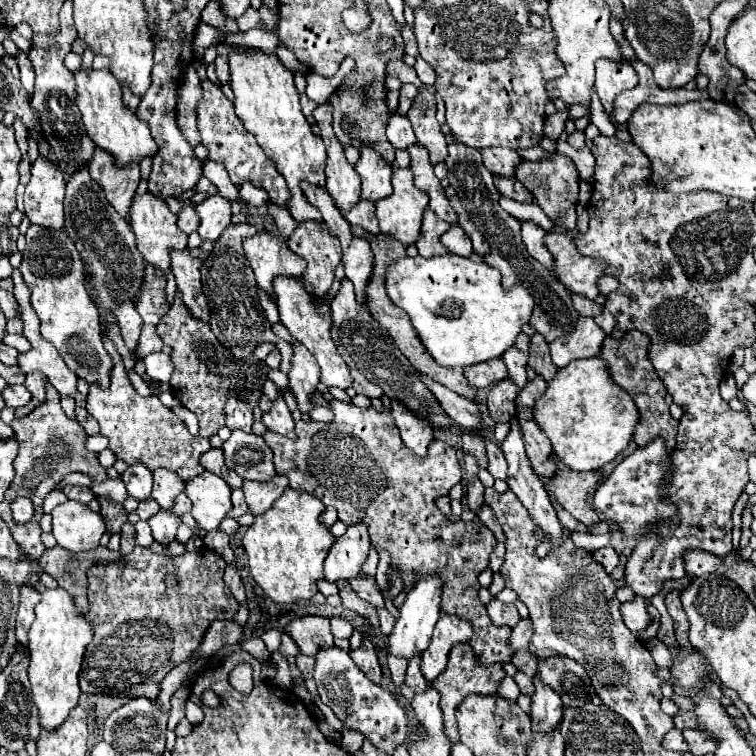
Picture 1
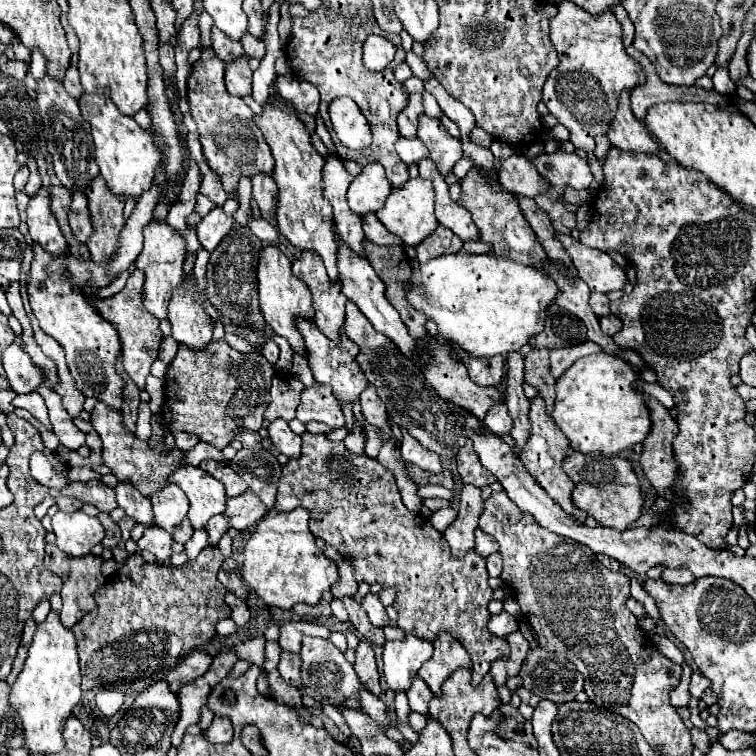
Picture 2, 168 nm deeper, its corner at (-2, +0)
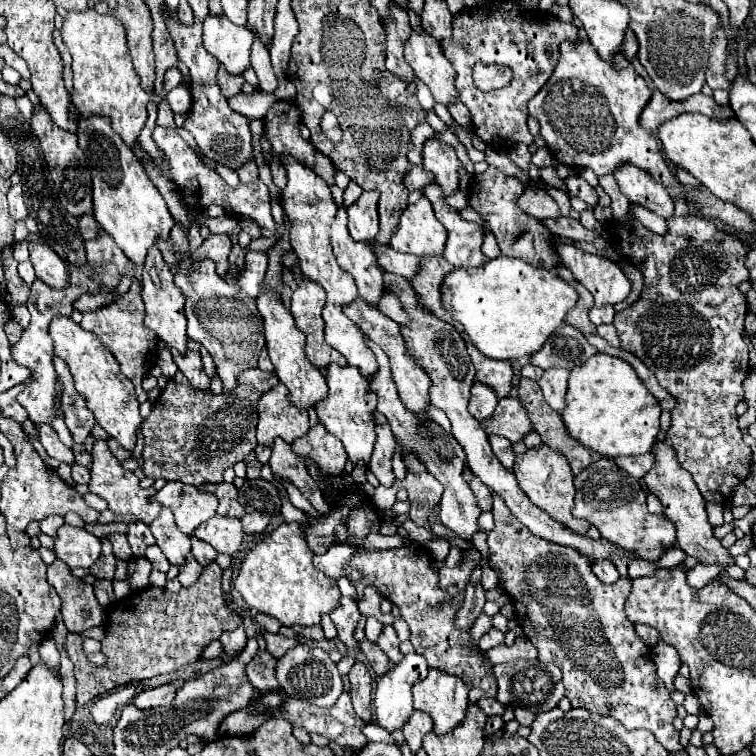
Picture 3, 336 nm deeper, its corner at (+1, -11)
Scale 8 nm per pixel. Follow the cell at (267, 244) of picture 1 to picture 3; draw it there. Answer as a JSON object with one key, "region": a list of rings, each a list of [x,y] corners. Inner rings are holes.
{"region":[[[265,282],[259,284],[257,308],[263,318],[263,328],[265,328],[265,348],[275,366],[277,378],[289,388],[291,402],[295,402],[301,408],[309,408],[311,404],[317,404],[327,394],[327,382],[321,370],[313,368],[313,364],[309,364],[309,358],[305,356],[305,332],[301,332],[295,326],[293,314],[287,310],[281,296],[273,296],[273,292],[265,292]]]}

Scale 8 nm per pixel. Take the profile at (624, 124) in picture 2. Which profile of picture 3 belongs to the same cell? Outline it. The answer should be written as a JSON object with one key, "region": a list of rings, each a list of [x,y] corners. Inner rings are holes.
{"region":[[[619,164],[613,176],[617,178],[619,188],[629,198],[629,202],[641,204],[661,218],[673,216],[671,196],[665,192],[659,180],[653,180],[653,176],[649,176],[649,172],[633,164]]]}

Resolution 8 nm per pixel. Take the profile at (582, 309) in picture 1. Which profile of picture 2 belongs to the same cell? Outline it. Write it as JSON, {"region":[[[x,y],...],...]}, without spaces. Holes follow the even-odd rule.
{"region":[[[592,293],[590,307],[598,317],[604,317],[610,313],[610,299],[604,293]]]}

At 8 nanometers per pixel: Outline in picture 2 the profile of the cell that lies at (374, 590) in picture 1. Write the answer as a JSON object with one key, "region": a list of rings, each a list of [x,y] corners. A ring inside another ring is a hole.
{"region":[[[372,593],[366,595],[364,601],[362,601],[362,607],[366,609],[372,625],[376,625],[376,627],[382,629],[382,627],[386,627],[390,623],[390,619],[386,615],[386,609],[384,609],[384,605],[380,603],[380,599],[376,595],[372,595]]]}

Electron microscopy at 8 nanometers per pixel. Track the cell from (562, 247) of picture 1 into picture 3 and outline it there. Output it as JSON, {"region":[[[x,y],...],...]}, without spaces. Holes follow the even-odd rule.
{"region":[[[559,244],[557,254],[573,276],[593,294],[595,306],[619,304],[629,296],[631,284],[615,262],[603,256],[585,254],[573,244]]]}

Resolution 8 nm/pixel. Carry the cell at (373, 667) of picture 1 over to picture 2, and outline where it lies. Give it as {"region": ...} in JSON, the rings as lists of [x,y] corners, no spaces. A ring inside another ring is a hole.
{"region":[[[360,641],[360,645],[356,647],[356,663],[354,663],[354,671],[360,679],[360,683],[372,693],[372,695],[380,695],[380,681],[378,681],[378,671],[376,671],[376,659],[374,659],[374,651],[370,647],[368,641]]]}

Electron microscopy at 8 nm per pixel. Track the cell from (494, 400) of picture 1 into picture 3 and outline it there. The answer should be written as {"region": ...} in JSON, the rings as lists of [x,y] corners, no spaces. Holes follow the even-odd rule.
{"region":[[[489,436],[491,448],[495,452],[495,456],[505,464],[505,468],[513,466],[513,452],[511,452],[511,442],[501,438],[501,436]]]}

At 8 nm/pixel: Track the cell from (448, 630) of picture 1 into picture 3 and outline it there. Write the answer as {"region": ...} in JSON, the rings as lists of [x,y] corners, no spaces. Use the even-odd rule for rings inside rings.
{"region":[[[429,670],[425,680],[413,684],[415,708],[431,714],[437,734],[445,734],[463,722],[469,702],[467,694],[469,688],[465,688],[461,678],[441,670]]]}

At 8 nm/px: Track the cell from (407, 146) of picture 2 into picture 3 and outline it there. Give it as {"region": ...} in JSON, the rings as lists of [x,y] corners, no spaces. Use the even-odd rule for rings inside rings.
{"region":[[[409,166],[407,172],[405,172],[405,186],[407,186],[409,190],[415,190],[415,188],[421,190],[421,188],[427,186],[431,180],[433,180],[433,174],[431,174],[431,172],[425,172],[423,166],[421,166],[421,168]]]}

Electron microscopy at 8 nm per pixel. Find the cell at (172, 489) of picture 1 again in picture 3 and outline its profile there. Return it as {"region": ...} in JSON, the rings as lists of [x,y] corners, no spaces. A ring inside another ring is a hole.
{"region":[[[161,508],[159,516],[153,520],[153,524],[149,524],[149,528],[157,540],[157,546],[167,556],[167,560],[177,566],[183,564],[187,552],[191,550],[191,542],[189,536],[179,532],[173,520],[173,512],[169,512],[169,508]]]}

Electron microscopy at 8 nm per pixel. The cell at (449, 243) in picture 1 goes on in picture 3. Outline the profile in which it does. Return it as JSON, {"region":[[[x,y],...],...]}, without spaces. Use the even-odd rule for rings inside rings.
{"region":[[[487,232],[487,234],[485,234],[483,254],[485,254],[487,258],[497,258],[497,256],[501,254],[501,252],[499,252],[499,246],[497,246],[497,242],[495,242],[495,236],[493,236],[491,232]]]}

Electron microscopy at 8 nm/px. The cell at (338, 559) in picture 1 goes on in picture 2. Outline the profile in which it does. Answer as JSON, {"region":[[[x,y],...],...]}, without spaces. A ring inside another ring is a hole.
{"region":[[[340,561],[338,563],[338,571],[340,571],[340,579],[336,585],[332,585],[332,595],[334,599],[344,599],[344,597],[354,597],[358,591],[356,579],[352,577],[352,569],[348,569],[348,561]]]}

